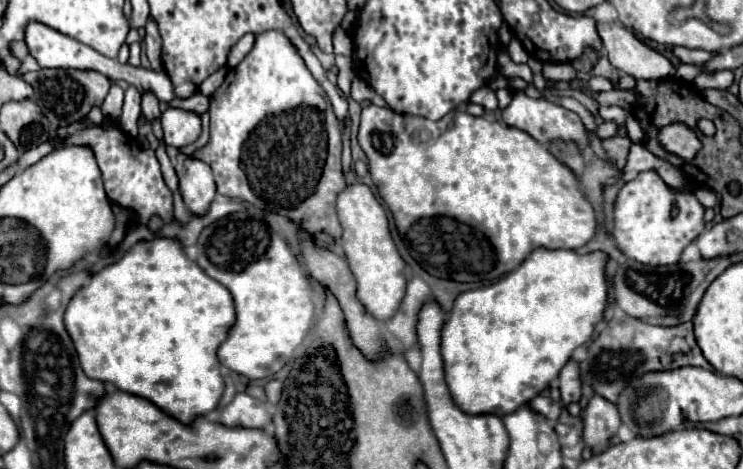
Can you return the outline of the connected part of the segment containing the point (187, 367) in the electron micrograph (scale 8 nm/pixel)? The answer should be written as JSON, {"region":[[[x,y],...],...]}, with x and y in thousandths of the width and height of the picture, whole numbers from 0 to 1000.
{"region":[[[227,505],[182,518],[163,552],[128,582],[122,603],[98,629],[87,663],[87,697],[114,800],[152,817],[168,838],[195,846],[246,902],[257,902],[260,889],[292,868],[300,838],[292,744],[306,723],[314,689],[316,655],[311,625],[249,544],[249,527],[241,510]]]}

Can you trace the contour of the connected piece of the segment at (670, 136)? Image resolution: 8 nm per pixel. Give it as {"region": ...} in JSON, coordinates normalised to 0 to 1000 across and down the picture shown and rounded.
{"region":[[[907,260],[887,279],[884,294],[890,311],[921,341],[934,339],[945,313],[935,279],[922,262]]]}

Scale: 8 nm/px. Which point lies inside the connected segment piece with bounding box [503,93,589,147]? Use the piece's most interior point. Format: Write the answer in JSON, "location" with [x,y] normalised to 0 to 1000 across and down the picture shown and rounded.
{"location":[732,258]}

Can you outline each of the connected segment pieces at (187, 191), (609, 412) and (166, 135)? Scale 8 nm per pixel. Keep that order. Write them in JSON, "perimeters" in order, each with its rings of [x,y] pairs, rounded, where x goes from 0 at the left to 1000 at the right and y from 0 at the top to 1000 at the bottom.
{"perimeters":[[[[241,326],[236,365],[241,377],[241,399],[249,437],[254,441],[257,454],[273,458],[292,412],[284,356],[279,348],[271,348],[268,339],[260,339],[257,330]]],[[[798,842],[790,872],[785,876],[785,902],[787,949],[798,957],[798,966],[812,966],[820,953],[822,932],[828,932],[836,893],[830,868],[822,855]]],[[[227,228],[217,245],[217,267],[219,267],[219,301],[222,309],[230,313],[249,313],[271,288],[271,254],[268,245],[246,232],[233,232]]]]}

